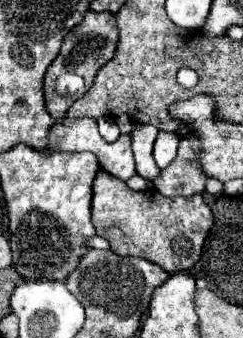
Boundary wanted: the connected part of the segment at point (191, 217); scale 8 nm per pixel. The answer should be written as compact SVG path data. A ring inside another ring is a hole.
M98 171L94 179L92 221L96 233L110 241L112 249L122 257L144 257L164 271L178 273L194 267L202 257L202 247L208 231L214 225L210 207L202 195L192 197L164 197L156 189L132 191L124 181Z

